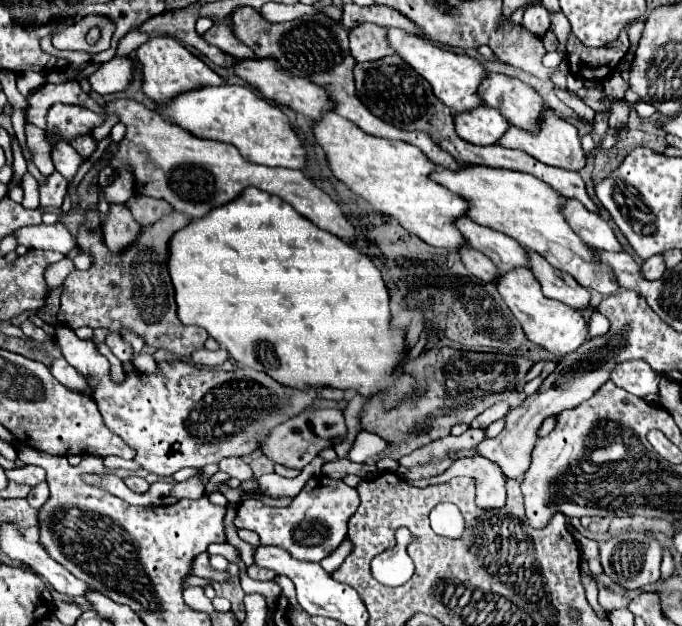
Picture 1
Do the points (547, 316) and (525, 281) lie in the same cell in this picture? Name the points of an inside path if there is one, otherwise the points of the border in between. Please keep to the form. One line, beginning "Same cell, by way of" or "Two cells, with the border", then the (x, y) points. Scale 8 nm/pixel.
Same cell, by way of (528, 299)

